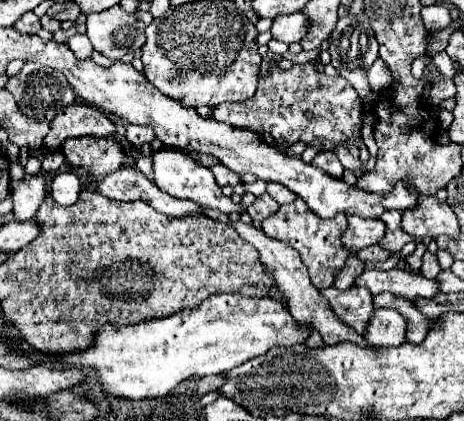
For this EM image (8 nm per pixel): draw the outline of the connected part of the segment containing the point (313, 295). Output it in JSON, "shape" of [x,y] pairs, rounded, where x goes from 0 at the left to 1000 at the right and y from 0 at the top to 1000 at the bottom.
{"shape":[[[506,527],[502,542],[511,546],[511,556],[515,556],[524,570],[532,570],[537,580],[545,580],[545,584],[558,594],[563,622],[571,627],[575,646],[593,660],[593,679],[597,679],[597,689],[606,694],[606,703],[619,713],[623,736],[627,736],[627,746],[631,746],[636,760],[644,760],[644,765],[653,765],[653,770],[666,765],[666,770],[696,798],[696,812],[700,812],[705,822],[718,822],[718,817],[726,817],[726,812],[765,812],[765,817],[774,817],[774,822],[795,822],[782,798],[774,798],[774,793],[765,793],[765,784],[756,784],[756,774],[748,774],[748,770],[731,765],[731,755],[722,755],[709,717],[705,717],[705,713],[688,698],[688,689],[670,675],[670,660],[666,660],[662,637],[653,632],[644,603],[636,603],[636,594],[627,594],[627,584],[619,584],[619,580],[593,570],[593,565],[571,561],[567,546],[563,546],[563,542],[550,542],[545,532]]]}

